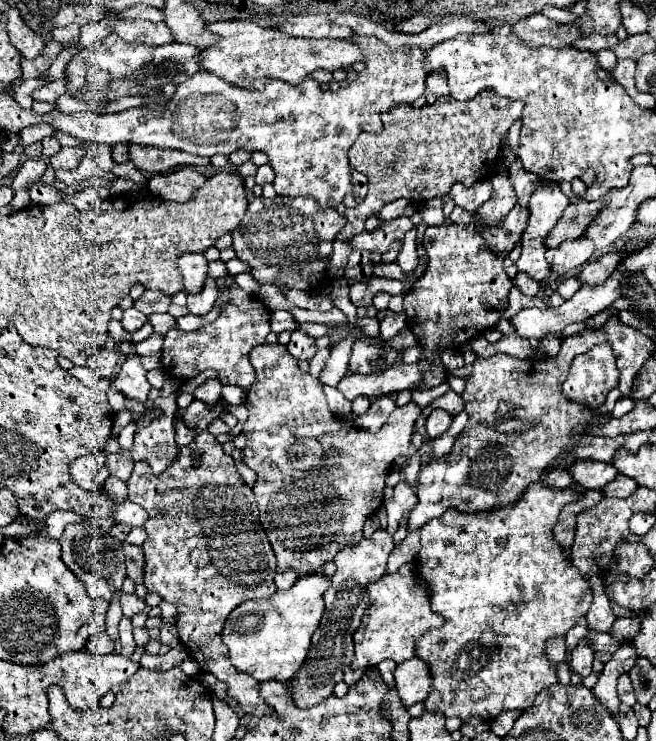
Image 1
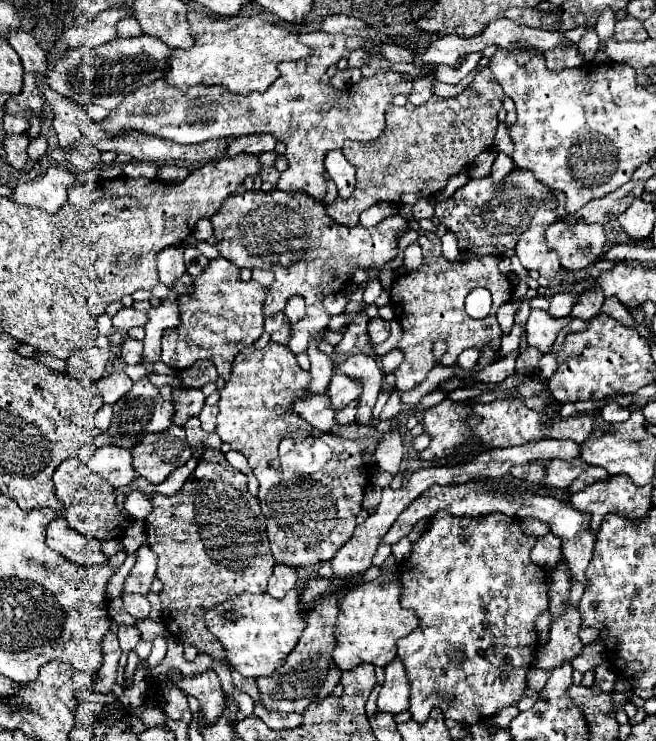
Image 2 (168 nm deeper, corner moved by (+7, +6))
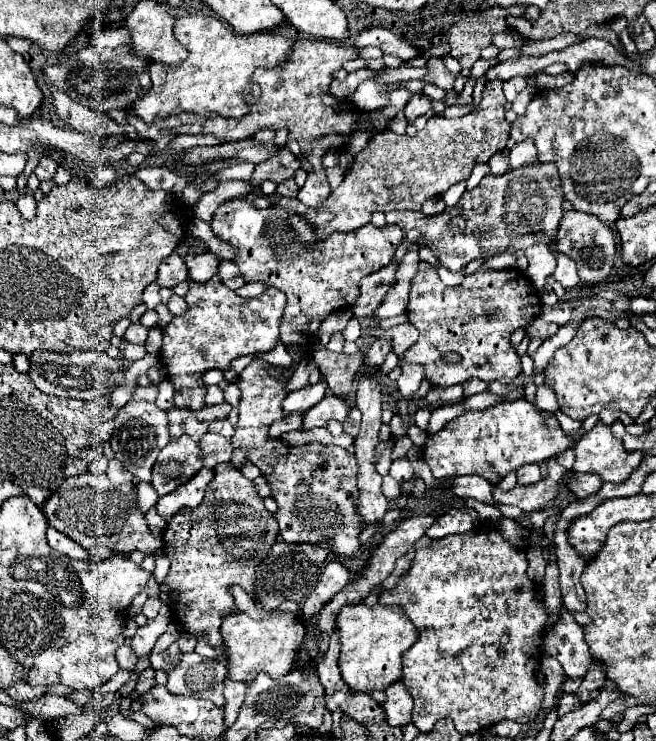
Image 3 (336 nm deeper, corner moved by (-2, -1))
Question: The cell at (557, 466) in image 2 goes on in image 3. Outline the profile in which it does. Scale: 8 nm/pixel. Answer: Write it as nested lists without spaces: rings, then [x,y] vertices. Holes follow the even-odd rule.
[[[555,457],[547,459],[547,469],[549,477],[533,485],[515,485],[511,491],[493,487],[493,501],[501,505],[517,505],[527,513],[545,509],[547,503],[553,501],[553,497],[559,493],[559,489],[565,489],[565,469],[557,463]]]

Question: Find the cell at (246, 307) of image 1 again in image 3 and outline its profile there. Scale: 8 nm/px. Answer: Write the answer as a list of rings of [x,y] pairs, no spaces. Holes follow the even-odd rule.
[[[211,277],[207,283],[189,281],[185,301],[189,305],[187,313],[173,317],[163,331],[159,361],[165,367],[167,379],[177,391],[174,406],[196,411],[206,405],[207,386],[201,382],[203,373],[207,373],[209,369],[221,369],[225,379],[235,383],[235,371],[231,369],[233,359],[241,355],[271,351],[277,345],[285,295],[275,287],[269,287],[261,297],[241,299],[217,277]]]

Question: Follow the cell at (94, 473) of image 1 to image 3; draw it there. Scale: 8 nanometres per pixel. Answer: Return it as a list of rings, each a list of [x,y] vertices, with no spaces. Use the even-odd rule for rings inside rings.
[[[81,473],[77,477],[69,477],[41,507],[47,521],[73,541],[77,541],[87,551],[99,545],[115,549],[119,553],[141,551],[145,555],[153,555],[163,547],[161,539],[155,539],[145,515],[137,507],[137,481],[129,481],[123,485],[113,485],[107,475]]]

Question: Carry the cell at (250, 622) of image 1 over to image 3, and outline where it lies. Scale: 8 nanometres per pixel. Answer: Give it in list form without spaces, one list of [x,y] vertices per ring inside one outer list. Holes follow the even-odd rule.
[[[231,613],[221,623],[221,637],[227,655],[229,679],[251,683],[259,673],[267,673],[271,679],[287,675],[295,665],[299,647],[305,639],[305,629],[301,617],[291,613],[273,613],[261,621],[255,621],[245,613]]]

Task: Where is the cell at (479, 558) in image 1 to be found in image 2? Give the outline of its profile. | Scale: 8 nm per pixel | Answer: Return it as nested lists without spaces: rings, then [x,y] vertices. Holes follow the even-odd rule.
[[[438,512],[434,518],[430,518],[428,530],[412,544],[410,556],[402,562],[400,568],[400,582],[402,582],[402,608],[410,608],[418,614],[420,626],[410,632],[406,638],[398,640],[398,656],[404,662],[408,680],[410,680],[410,712],[416,722],[424,722],[430,716],[432,708],[440,708],[446,718],[454,718],[462,724],[476,724],[488,716],[494,716],[500,708],[518,704],[518,700],[524,696],[526,690],[526,676],[532,664],[532,654],[538,648],[538,636],[536,636],[536,618],[544,612],[548,612],[548,570],[544,566],[536,566],[530,560],[530,550],[534,548],[536,538],[524,536],[520,528],[518,518],[510,518],[502,512],[494,512],[488,516],[478,518],[466,518],[466,516],[452,516],[448,512]]]

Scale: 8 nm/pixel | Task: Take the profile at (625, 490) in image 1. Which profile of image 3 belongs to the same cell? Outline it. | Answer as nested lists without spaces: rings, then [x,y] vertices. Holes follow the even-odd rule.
[[[567,471],[567,489],[571,493],[575,493],[577,497],[589,497],[593,495],[597,489],[601,489],[601,479],[597,479],[597,475],[585,475],[585,473],[575,473],[575,471]]]

